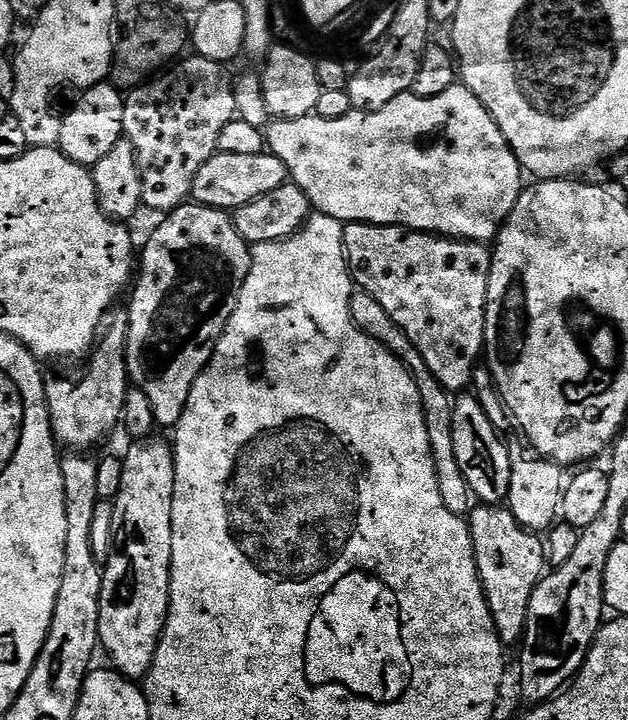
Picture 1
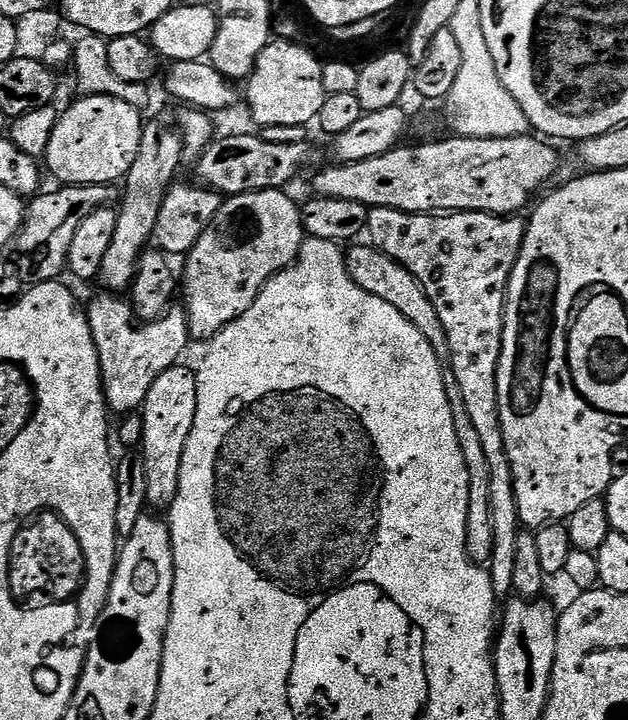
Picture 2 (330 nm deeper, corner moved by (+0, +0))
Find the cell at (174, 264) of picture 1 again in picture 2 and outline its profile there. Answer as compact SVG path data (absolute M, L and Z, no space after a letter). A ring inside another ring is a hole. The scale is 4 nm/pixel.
M267 188L227 197L218 214L214 214L210 226L206 226L198 242L194 242L186 254L184 276L182 272L182 307L188 313L188 330L193 341L207 342L218 335L227 324L234 322L234 318L250 310L254 298L258 298L270 277L277 276L296 261L306 239L304 217L301 205L296 205L286 193L279 188Z

